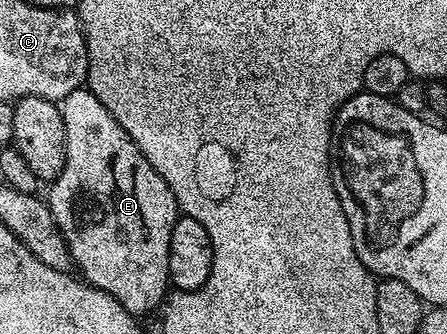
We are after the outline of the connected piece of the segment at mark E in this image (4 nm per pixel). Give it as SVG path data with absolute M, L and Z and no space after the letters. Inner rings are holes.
M89 88L73 90L60 103L66 129L66 159L60 176L49 183L48 205L66 241L71 263L89 286L108 292L123 308L135 316L161 307L170 286L168 248L172 228L178 223L180 211L172 188L164 184L164 176L148 164L136 148L132 136L120 128L116 116L108 112Z

